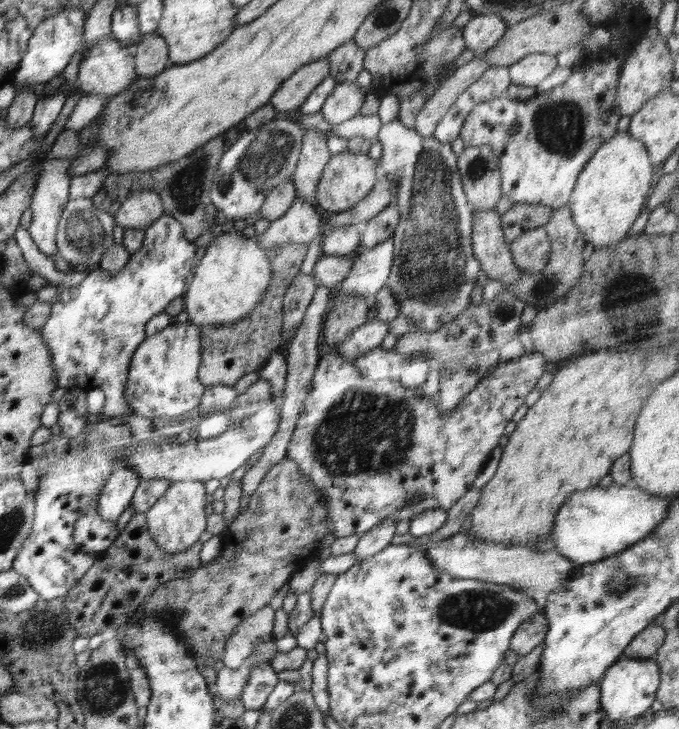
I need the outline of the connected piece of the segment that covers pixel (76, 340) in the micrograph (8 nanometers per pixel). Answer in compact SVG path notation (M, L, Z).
M162 215L144 229L142 248L131 253L130 260L116 274L98 268L89 271L84 280L74 288L56 286L58 297L55 301L50 301L52 313L46 325L38 332L42 333L43 340L50 348L58 387L68 391L78 389L88 392L94 388L102 390L106 394L102 409L105 419L134 414L128 407L125 396L126 384L129 382L128 368L137 349L146 340L145 325L153 316L165 312L166 306L172 300L183 296L186 280L191 279L194 258L196 258L196 246L184 237L182 223L174 220L172 216Z

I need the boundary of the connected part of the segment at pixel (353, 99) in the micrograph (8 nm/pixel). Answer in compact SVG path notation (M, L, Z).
M356 82L337 84L321 109L324 120L340 124L359 114L366 93Z

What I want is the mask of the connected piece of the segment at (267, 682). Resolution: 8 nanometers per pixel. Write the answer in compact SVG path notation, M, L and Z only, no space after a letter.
M258 661L244 684L241 704L248 710L261 710L272 689L279 683L276 671L268 661Z

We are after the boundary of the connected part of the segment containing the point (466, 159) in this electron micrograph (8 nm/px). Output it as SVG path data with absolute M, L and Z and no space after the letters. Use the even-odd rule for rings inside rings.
M489 144L464 148L457 154L464 194L475 210L494 209L504 195L498 157Z

